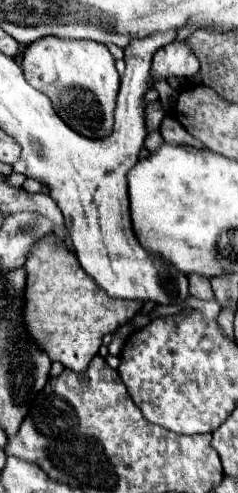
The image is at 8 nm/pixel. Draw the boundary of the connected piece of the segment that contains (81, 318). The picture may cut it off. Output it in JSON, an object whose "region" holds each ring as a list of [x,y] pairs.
{"region":[[[52,234],[40,238],[40,242],[28,252],[24,270],[24,330],[52,362],[60,362],[76,372],[88,368],[88,362],[98,354],[104,334],[116,332],[142,308],[142,302],[138,300],[108,298],[108,294],[84,274],[66,244],[52,238]]]}

